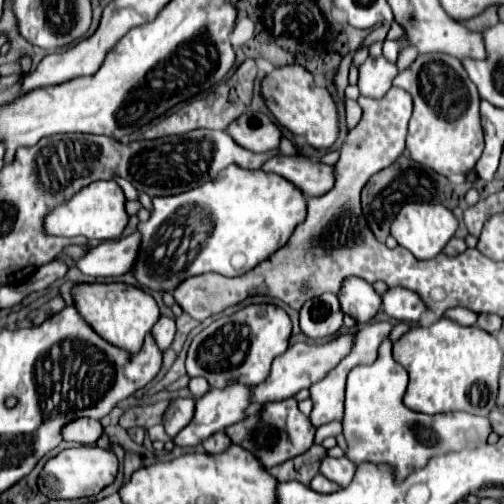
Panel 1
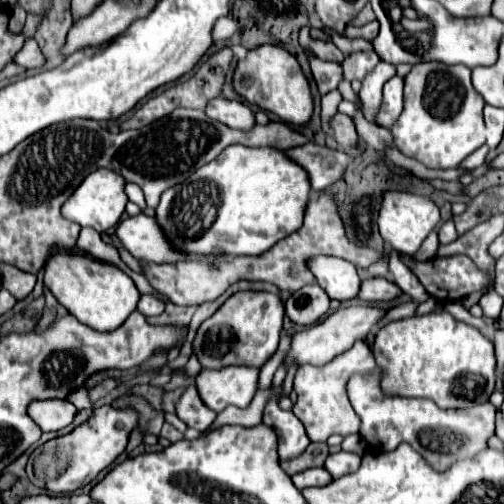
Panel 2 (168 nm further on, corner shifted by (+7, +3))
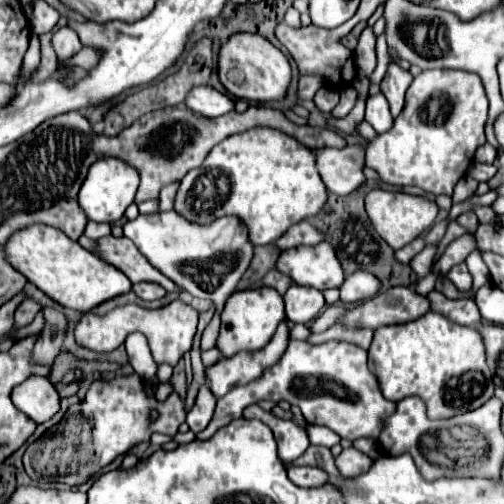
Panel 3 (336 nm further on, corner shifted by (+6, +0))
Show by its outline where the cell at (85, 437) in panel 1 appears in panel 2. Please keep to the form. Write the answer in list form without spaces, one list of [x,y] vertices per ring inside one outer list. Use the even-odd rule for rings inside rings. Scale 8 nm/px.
[[[31,401],[29,403],[29,417],[43,429],[43,431],[59,431],[73,423],[75,419],[75,405],[69,401]]]

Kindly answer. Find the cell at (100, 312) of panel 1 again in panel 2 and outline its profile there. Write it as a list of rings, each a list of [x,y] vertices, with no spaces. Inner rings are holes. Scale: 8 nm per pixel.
[[[71,249],[65,253],[53,253],[43,267],[43,283],[55,295],[55,299],[81,323],[97,331],[117,329],[135,309],[141,293],[137,291],[131,277],[111,263],[89,259],[89,255],[75,255]]]

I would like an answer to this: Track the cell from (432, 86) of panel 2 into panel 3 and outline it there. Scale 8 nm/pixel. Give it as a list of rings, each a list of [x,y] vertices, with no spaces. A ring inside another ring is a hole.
[[[424,70],[420,76],[416,76],[406,92],[406,106],[404,110],[400,112],[400,116],[394,120],[394,126],[380,134],[376,140],[370,142],[370,148],[366,150],[366,166],[374,168],[378,174],[380,174],[380,180],[386,182],[386,184],[394,184],[394,186],[418,186],[426,192],[432,192],[436,196],[444,194],[444,196],[452,196],[452,190],[456,186],[456,182],[466,174],[466,168],[470,166],[472,158],[474,158],[474,152],[478,146],[482,146],[486,142],[486,134],[484,134],[484,128],[486,128],[486,120],[488,120],[488,96],[486,96],[486,90],[484,90],[484,84],[480,80],[478,74],[474,72],[464,72],[464,70]]]

